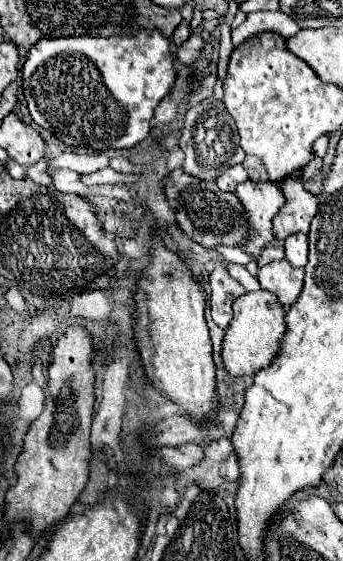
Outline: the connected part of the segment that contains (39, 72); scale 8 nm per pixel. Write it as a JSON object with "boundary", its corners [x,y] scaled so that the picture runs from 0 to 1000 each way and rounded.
{"boundary":[[[388,52],[341,66],[120,70],[67,116],[67,169],[90,212],[207,262],[376,266],[417,251],[464,180],[510,148],[510,94],[464,52]]]}

